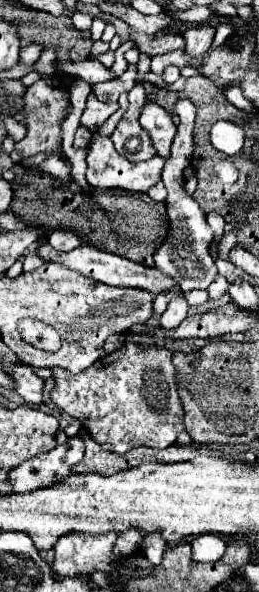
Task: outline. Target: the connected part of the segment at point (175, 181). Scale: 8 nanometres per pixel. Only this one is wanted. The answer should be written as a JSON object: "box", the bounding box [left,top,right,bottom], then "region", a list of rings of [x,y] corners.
{"box":[155,100,217,292],"region":[[[179,100],[175,104],[175,112],[179,116],[179,124],[177,124],[177,134],[171,146],[171,160],[165,164],[161,180],[167,188],[167,216],[171,222],[169,228],[169,236],[163,242],[163,246],[155,252],[155,266],[171,276],[173,280],[177,280],[177,284],[181,286],[183,292],[189,290],[207,290],[207,286],[217,278],[217,266],[211,260],[209,252],[207,252],[207,242],[213,240],[213,230],[207,226],[205,222],[205,214],[199,208],[199,204],[185,194],[183,190],[183,180],[181,180],[181,172],[183,168],[189,166],[191,154],[195,150],[193,146],[193,122],[195,122],[195,106],[189,100]]]}

